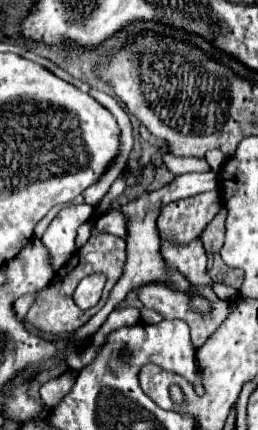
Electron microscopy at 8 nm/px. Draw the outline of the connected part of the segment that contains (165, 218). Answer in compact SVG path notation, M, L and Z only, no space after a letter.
M201 193L197 197L173 201L161 209L157 219L159 233L165 239L189 243L203 233L205 225L219 213L219 209L219 193Z

